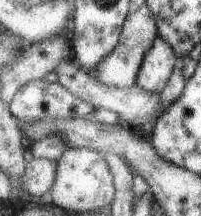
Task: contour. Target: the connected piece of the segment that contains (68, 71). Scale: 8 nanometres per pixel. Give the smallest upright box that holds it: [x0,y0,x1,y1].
[55,59,169,128]

